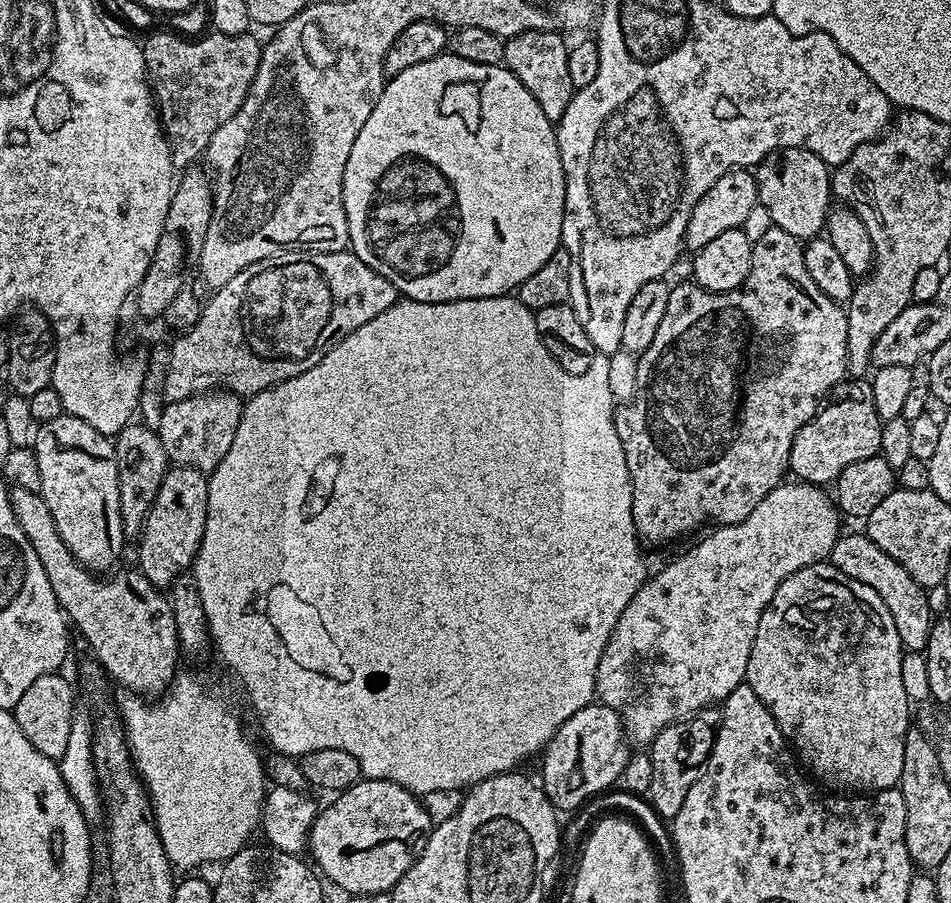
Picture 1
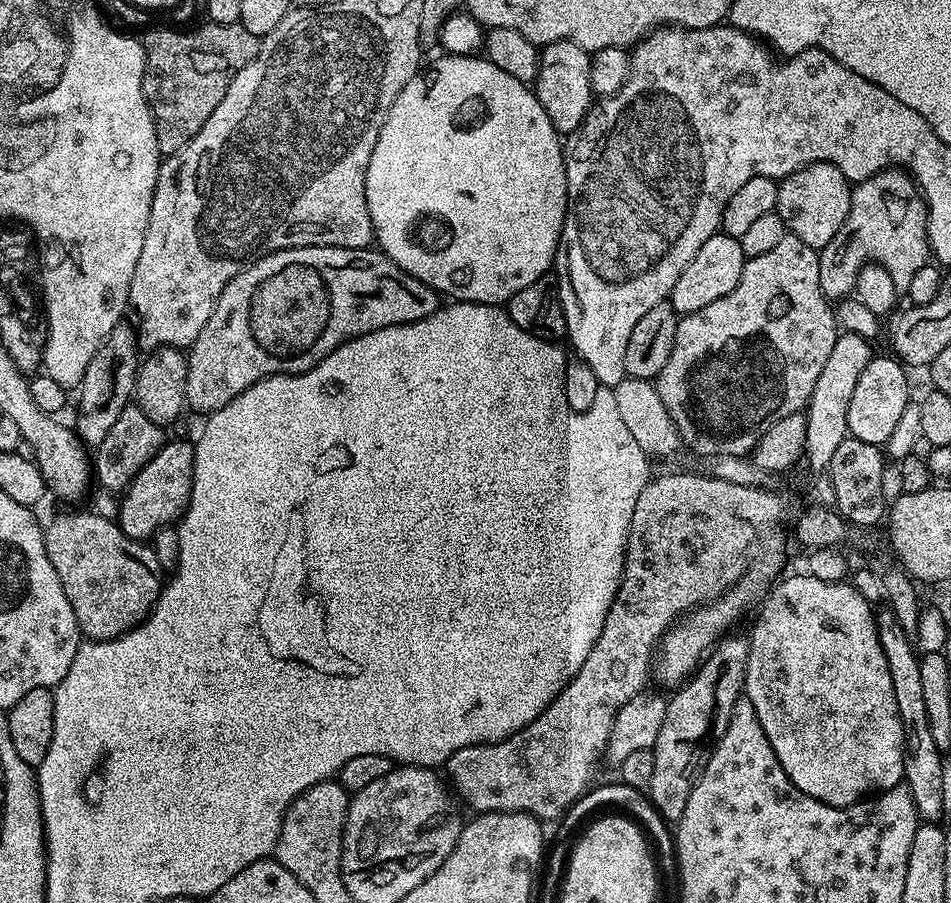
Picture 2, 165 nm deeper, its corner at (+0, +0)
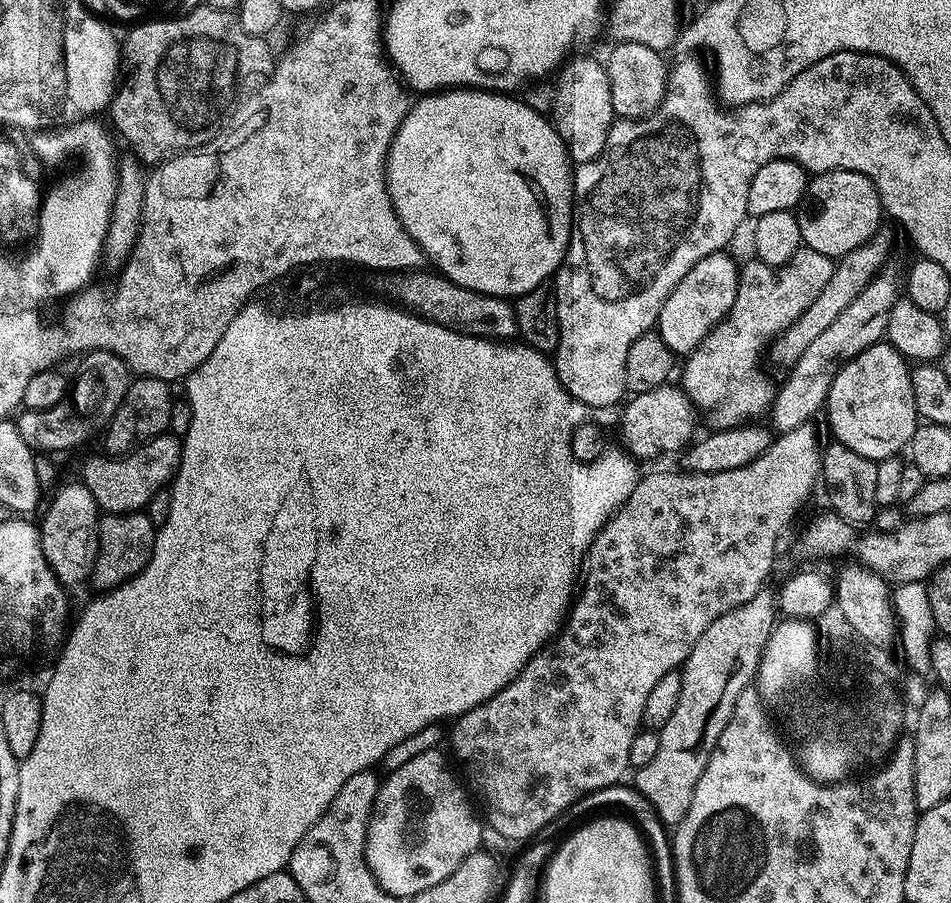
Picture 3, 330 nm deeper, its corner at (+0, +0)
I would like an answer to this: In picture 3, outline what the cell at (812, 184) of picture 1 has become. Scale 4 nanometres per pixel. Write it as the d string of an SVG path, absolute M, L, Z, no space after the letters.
M831 168L828 172L815 173L809 179L808 188L795 214L803 247L818 250L818 254L833 258L850 254L876 235L882 226L880 195L874 182L870 182L866 174L845 168Z

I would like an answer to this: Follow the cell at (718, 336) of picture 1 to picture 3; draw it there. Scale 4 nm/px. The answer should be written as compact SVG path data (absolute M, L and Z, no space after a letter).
M801 246L796 251L794 258L777 268L771 268L761 260L749 259L748 265L740 268L740 281L738 282L738 298L734 298L734 306L714 326L704 341L696 349L688 353L684 364L684 384L682 391L687 396L693 409L702 417L712 430L722 428L737 428L740 424L747 424L760 418L760 415L771 409L774 399L774 384L766 373L760 369L760 359L765 358L770 345L777 337L785 332L806 310L810 310L810 302L822 294L826 282L830 282L830 274L834 267L833 257L826 254L818 254L818 250L810 250Z

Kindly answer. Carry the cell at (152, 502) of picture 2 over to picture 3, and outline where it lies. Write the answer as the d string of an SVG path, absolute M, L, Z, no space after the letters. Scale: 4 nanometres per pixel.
M165 434L145 440L123 456L92 456L84 464L82 482L94 496L101 513L121 516L123 512L139 512L147 509L154 494L165 491L171 485L176 469L180 467L181 447L181 437Z

